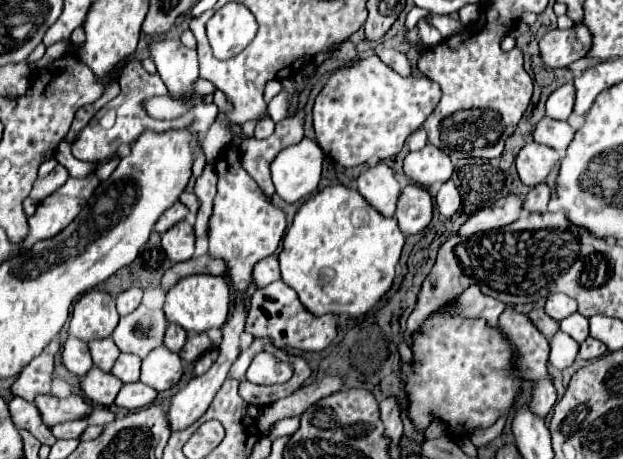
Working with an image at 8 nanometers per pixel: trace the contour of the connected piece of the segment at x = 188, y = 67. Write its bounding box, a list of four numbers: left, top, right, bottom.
[148,37,198,95]

